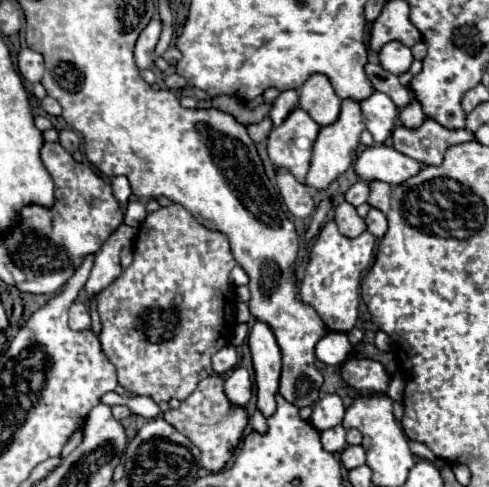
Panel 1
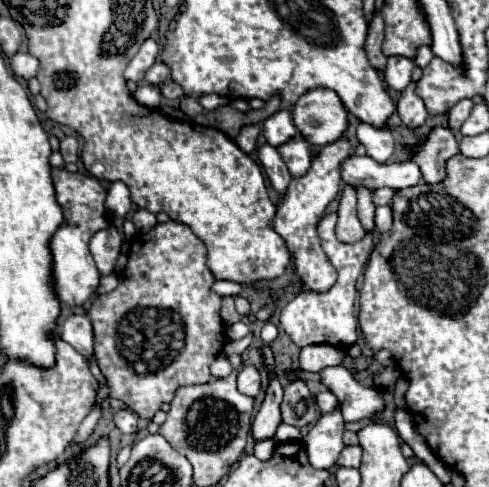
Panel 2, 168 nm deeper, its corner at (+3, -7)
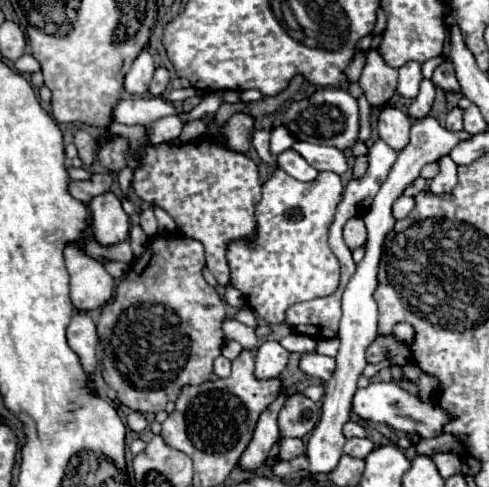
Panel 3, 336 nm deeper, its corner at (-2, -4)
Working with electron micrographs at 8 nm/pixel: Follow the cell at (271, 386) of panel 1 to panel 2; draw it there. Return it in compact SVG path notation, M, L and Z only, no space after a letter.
M271 376L265 400L253 420L253 438L255 442L269 440L275 436L277 426L281 424L281 414L279 414L279 404L283 398L283 388L279 382L279 376Z

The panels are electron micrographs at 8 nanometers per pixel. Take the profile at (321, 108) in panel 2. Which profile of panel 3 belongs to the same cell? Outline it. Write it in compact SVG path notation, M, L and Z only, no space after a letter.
M316 89L310 97L294 101L286 109L284 125L298 141L348 149L358 139L358 103L346 89Z

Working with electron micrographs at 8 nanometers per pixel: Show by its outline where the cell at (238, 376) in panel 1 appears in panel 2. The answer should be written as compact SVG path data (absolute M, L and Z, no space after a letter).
M245 366L237 378L237 388L247 396L257 396L261 390L261 376L255 366Z

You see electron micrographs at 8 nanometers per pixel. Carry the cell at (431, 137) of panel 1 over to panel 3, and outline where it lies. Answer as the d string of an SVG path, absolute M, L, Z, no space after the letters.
M444 155L444 157L438 159L438 167L440 167L440 171L438 171L438 175L430 181L430 191L432 191L432 193L448 193L448 191L452 191L454 185L456 185L456 179L458 179L456 167L458 167L458 165L450 159L450 155Z

